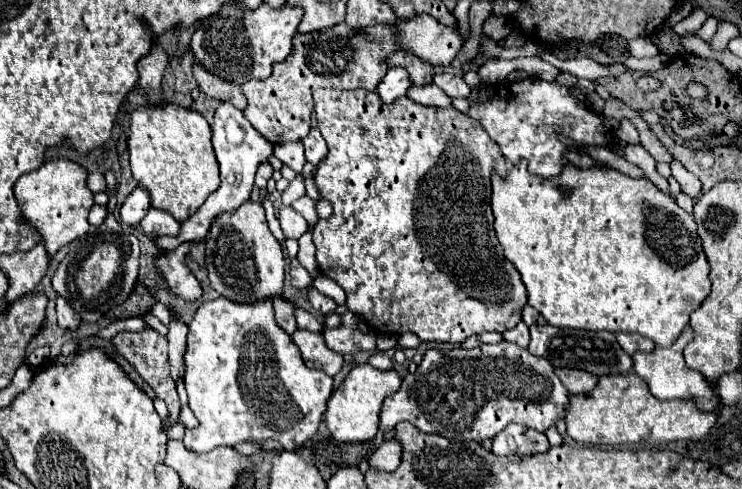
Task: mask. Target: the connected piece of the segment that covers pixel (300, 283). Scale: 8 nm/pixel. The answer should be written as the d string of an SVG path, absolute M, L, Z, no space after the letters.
M298 259L290 261L290 283L294 289L306 289L310 283L310 275L308 271L300 265Z

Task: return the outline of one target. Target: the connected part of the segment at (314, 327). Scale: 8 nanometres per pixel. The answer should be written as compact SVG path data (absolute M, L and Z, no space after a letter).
M294 305L294 307L296 307L294 317L296 317L298 329L306 329L306 331L312 331L312 333L320 333L320 321L312 313L304 311L302 307L298 307L298 305Z

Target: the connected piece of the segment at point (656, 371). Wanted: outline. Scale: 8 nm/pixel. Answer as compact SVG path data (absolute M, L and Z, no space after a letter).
M686 327L680 337L674 341L672 347L662 349L658 347L654 353L646 355L646 353L634 353L634 371L648 383L650 393L656 399L690 399L696 403L698 409L702 411L716 411L720 407L720 395L716 393L716 389L712 387L712 383L700 373L700 371L692 371L682 357L684 347L690 343L692 339L692 327Z

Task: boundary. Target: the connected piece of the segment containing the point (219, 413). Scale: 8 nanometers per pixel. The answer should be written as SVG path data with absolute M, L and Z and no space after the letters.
M218 297L202 303L190 321L186 347L184 385L190 399L190 409L198 419L198 427L188 429L184 443L188 449L200 453L218 445L236 445L242 441L278 441L286 451L296 451L304 441L314 437L332 393L332 377L308 369L298 353L298 347L274 321L272 301L258 301L254 305L238 305Z

